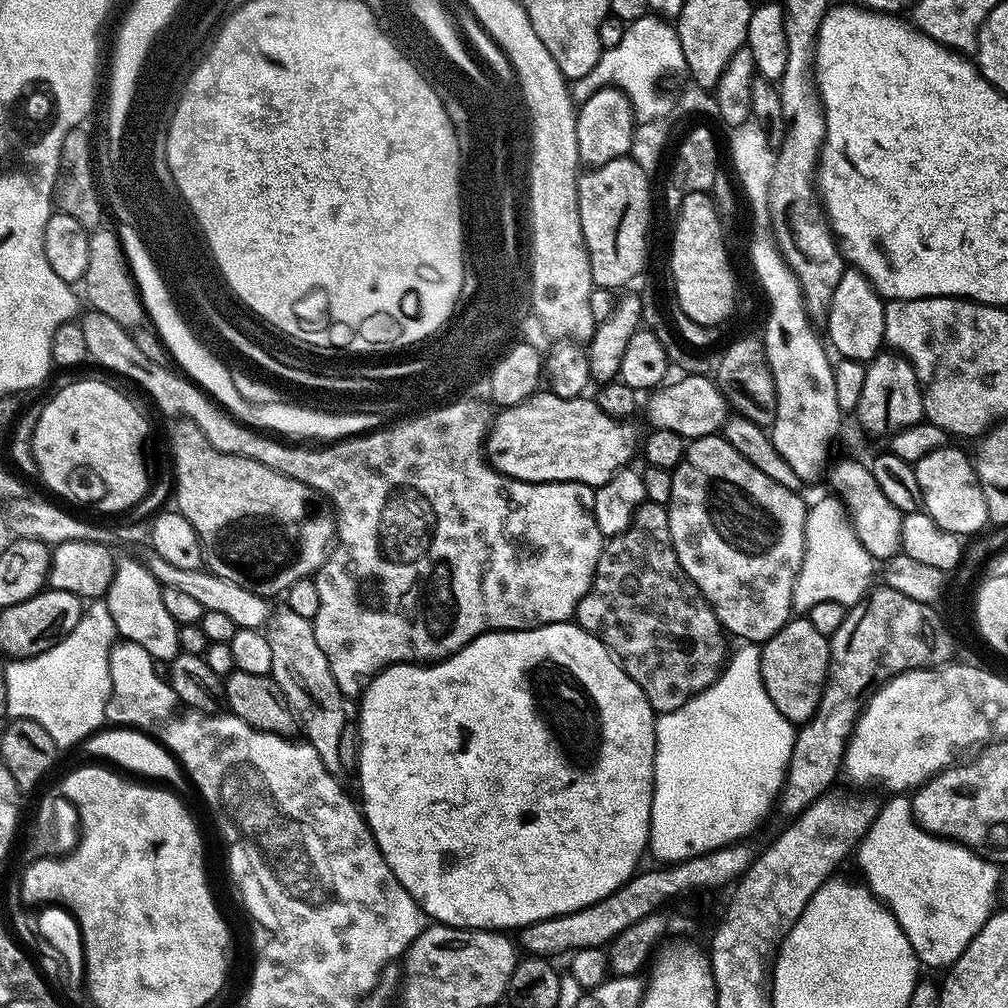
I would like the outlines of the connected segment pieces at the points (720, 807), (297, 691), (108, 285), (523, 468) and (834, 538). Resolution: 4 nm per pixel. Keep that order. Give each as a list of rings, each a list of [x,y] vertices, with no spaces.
[[[744,642],[741,648],[731,653],[723,672],[713,684],[705,690],[693,696],[690,702],[686,702],[678,710],[662,712],[656,718],[656,781],[654,782],[654,794],[652,795],[652,821],[650,822],[650,834],[648,835],[648,852],[661,865],[680,864],[684,860],[694,858],[698,854],[706,854],[718,850],[727,844],[735,844],[743,841],[760,824],[760,819],[768,812],[768,807],[777,803],[780,790],[784,786],[784,773],[788,770],[790,754],[794,750],[797,729],[785,716],[778,714],[778,706],[770,702],[770,694],[766,694],[762,674],[760,673],[760,649],[756,642]]]
[[[281,610],[275,613],[267,627],[266,635],[270,642],[271,678],[275,682],[279,695],[286,701],[294,713],[295,723],[304,731],[303,739],[322,758],[322,766],[330,775],[337,778],[345,775],[341,755],[338,754],[339,739],[346,725],[344,704],[346,698],[338,690],[326,662],[326,654],[318,647],[318,638],[314,638],[312,621],[298,614]]]
[[[97,227],[88,237],[90,262],[86,262],[86,274],[82,281],[83,299],[91,311],[106,314],[106,318],[114,318],[114,322],[118,322],[118,326],[122,326],[128,331],[132,340],[144,342],[144,339],[152,338],[153,342],[145,343],[144,346],[146,358],[150,358],[150,362],[155,364],[167,365],[170,353],[164,347],[163,341],[156,338],[156,328],[152,324],[151,318],[148,317],[139,290],[136,288],[129,253],[121,244],[117,233],[111,227],[110,229],[104,227]]]
[[[540,390],[501,417],[495,434],[490,434],[490,446],[486,454],[493,468],[515,480],[525,480],[531,484],[605,484],[611,476],[622,468],[629,467],[632,455],[638,452],[638,436],[632,422],[606,414],[592,398],[562,398],[551,390]]]
[[[834,498],[820,500],[808,508],[804,523],[804,561],[794,582],[792,607],[806,614],[818,602],[838,602],[845,606],[858,603],[873,587],[872,555],[858,542],[840,502]]]

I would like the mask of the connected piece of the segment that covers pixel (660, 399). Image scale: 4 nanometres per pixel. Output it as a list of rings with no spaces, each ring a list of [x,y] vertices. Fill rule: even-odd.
[[[681,375],[681,380],[655,389],[648,400],[648,420],[652,428],[674,430],[691,442],[703,436],[715,436],[730,419],[730,405],[711,376]]]

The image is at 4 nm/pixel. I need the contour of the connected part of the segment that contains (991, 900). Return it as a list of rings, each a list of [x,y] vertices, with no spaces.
[[[894,794],[888,800],[857,844],[863,881],[902,926],[925,967],[951,967],[995,911],[1001,869],[964,844],[921,827],[907,795]]]

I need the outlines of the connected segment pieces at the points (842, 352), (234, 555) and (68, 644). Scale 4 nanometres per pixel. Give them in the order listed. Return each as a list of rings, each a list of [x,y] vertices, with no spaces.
[[[845,270],[842,278],[838,278],[838,286],[834,286],[834,294],[826,317],[826,323],[828,323],[826,340],[834,352],[834,347],[836,347],[835,355],[837,357],[871,362],[875,356],[880,355],[886,344],[884,306],[885,301],[880,293],[872,287],[865,276],[855,270]]]
[[[180,420],[172,428],[172,464],[176,467],[176,504],[175,507],[188,519],[190,526],[201,536],[200,545],[204,551],[204,564],[207,571],[214,573],[218,578],[226,578],[230,582],[238,582],[238,586],[246,586],[250,591],[265,598],[272,598],[275,592],[283,593],[294,582],[315,577],[321,566],[327,562],[337,539],[336,513],[329,501],[321,493],[312,489],[309,484],[298,482],[270,466],[262,466],[262,462],[254,462],[250,458],[238,458],[234,454],[222,454],[222,450],[214,450],[214,446],[204,436],[197,424],[190,420]]]
[[[107,599],[91,601],[85,607],[82,618],[70,634],[66,634],[50,650],[37,656],[12,658],[2,669],[5,678],[5,706],[7,715],[13,721],[29,720],[36,722],[53,738],[57,749],[64,750],[71,744],[84,742],[93,733],[105,727],[106,702],[112,696],[112,683],[110,682],[110,654],[112,645],[117,643],[118,633],[114,626],[114,618],[110,618]]]

